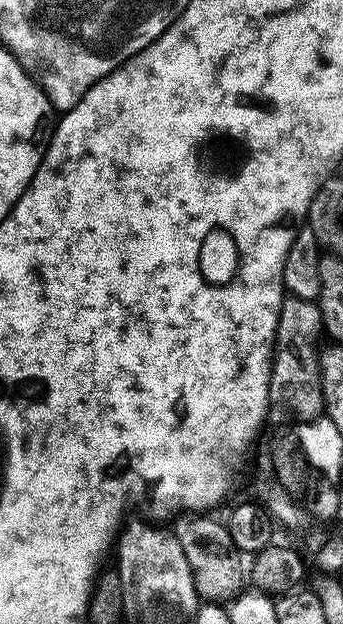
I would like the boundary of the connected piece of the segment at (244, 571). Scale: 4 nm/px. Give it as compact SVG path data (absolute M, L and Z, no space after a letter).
M188 516L185 522L174 527L176 539L186 552L186 564L190 564L192 583L197 595L208 604L228 604L245 593L250 582L252 559L243 554L230 540L230 532L223 521L215 522L212 516Z

